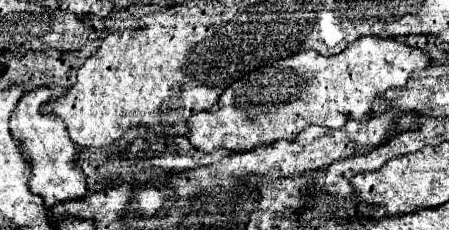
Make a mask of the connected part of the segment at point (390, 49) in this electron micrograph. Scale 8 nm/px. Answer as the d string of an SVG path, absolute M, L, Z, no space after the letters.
M364 36L352 42L344 52L336 56L322 56L314 50L292 54L284 60L278 60L270 66L260 66L254 72L246 74L244 78L236 80L230 88L224 90L220 96L220 110L218 112L198 112L190 116L190 144L202 152L214 152L226 148L230 152L252 150L256 146L270 146L276 140L296 140L296 136L310 124L328 126L328 128L342 128L350 118L354 120L370 120L372 100L390 88L406 86L410 72L426 68L432 64L432 58L422 52L420 48L396 42L392 38L378 38L378 36Z

